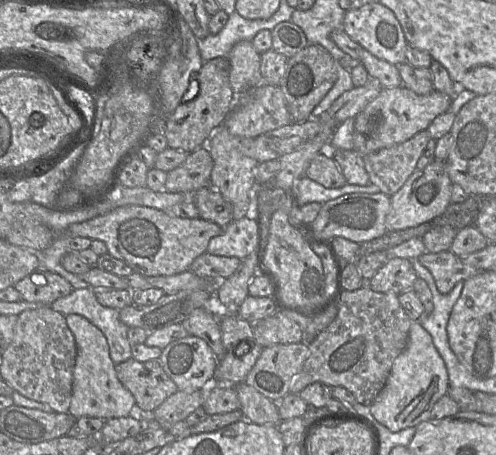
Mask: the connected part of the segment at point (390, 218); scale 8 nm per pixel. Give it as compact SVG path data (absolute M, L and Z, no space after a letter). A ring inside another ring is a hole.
M433 160L424 169L416 169L390 197L390 209L385 219L387 231L416 227L438 217L451 204L451 187L445 161Z

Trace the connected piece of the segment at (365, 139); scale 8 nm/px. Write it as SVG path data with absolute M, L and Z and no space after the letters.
M403 85L382 88L378 96L355 117L353 150L363 156L407 141L427 129L438 115L448 111L451 100L449 95L436 90L427 95L419 95Z

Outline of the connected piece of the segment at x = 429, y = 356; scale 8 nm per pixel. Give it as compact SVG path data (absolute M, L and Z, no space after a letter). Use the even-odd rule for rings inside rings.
M412 321L407 345L393 361L385 385L369 406L369 411L375 420L391 432L416 427L430 419L434 404L448 393L449 387L445 363L435 348L430 334L419 321Z

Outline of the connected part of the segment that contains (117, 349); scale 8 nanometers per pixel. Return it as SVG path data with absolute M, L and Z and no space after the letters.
M92 287L74 289L69 295L55 300L50 307L64 316L81 315L99 328L107 339L115 365L132 357L127 335L129 327L120 320L118 309L105 307L97 301Z

